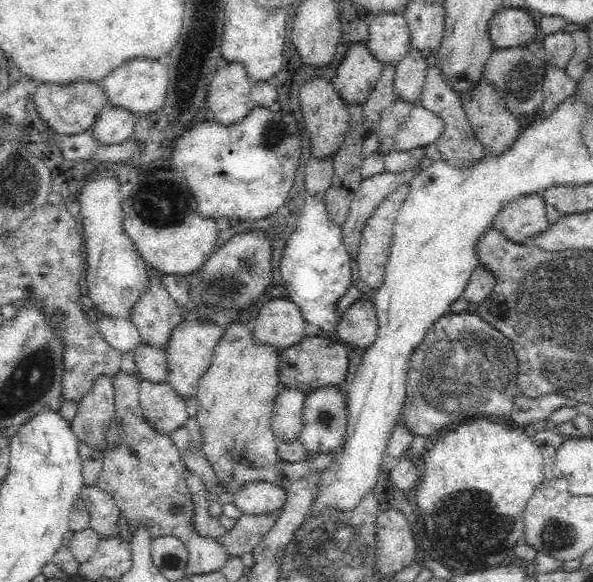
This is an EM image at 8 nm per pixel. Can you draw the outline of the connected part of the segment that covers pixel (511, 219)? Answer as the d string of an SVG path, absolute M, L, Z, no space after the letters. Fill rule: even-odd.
M541 194L517 197L500 209L493 228L518 244L528 244L548 226L546 203Z

